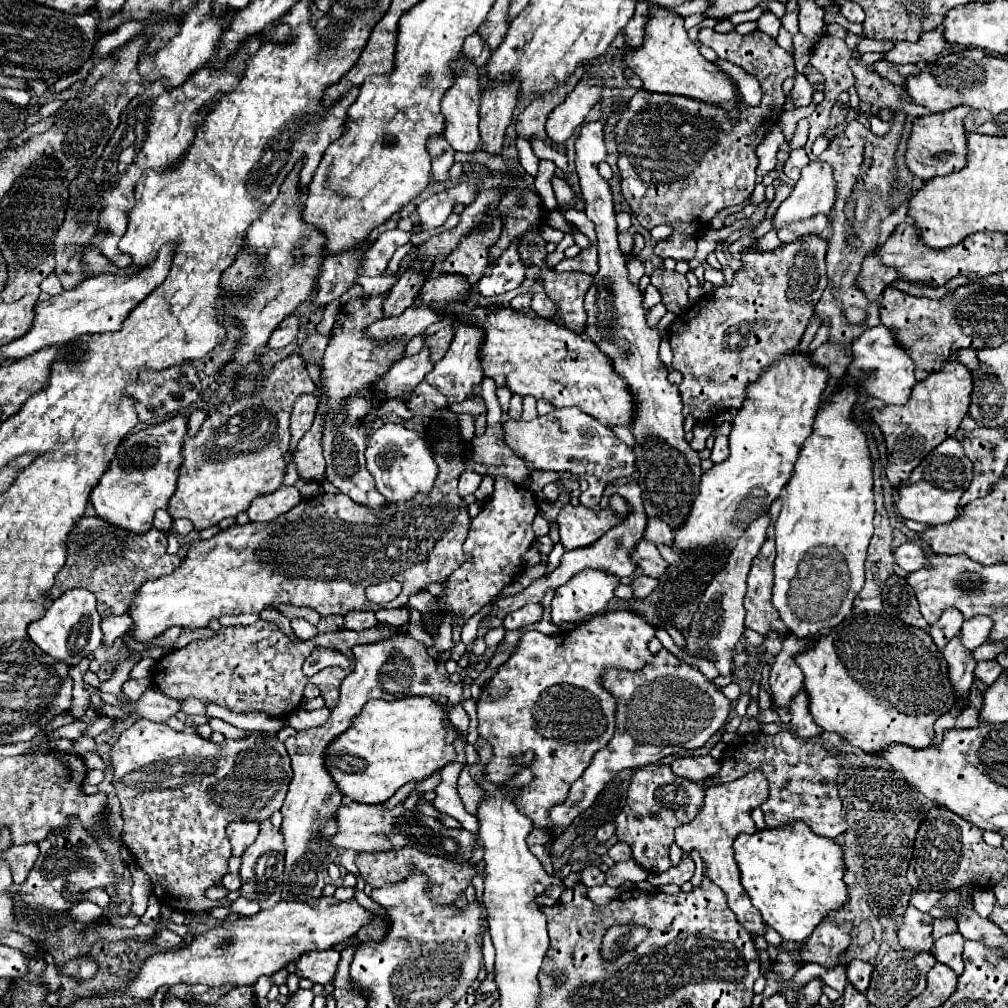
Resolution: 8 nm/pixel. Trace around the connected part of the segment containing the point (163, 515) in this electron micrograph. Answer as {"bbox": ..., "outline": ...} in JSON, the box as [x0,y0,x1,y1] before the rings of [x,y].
{"bbox":[153,510,173,532],"outline":[[[157,510],[157,512],[155,512],[155,518],[153,518],[153,526],[155,526],[157,530],[169,532],[171,520],[173,520],[173,518],[167,514],[167,510]]]}

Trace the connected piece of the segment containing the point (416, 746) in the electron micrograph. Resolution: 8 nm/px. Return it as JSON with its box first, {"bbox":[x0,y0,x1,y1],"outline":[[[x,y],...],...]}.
{"bbox":[327,696,455,804],"outline":[[[411,696],[393,702],[371,700],[355,718],[351,730],[327,748],[327,770],[343,796],[363,804],[383,804],[401,786],[429,778],[433,772],[455,762],[455,728],[445,726],[443,704],[427,696]]]}

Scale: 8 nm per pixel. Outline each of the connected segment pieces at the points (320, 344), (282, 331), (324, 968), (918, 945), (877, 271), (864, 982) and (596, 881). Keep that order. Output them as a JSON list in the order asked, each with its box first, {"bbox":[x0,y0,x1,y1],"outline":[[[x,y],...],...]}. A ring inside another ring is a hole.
[{"bbox":[299,334,329,364],"outline":[[[321,334],[305,338],[305,342],[299,346],[301,356],[305,358],[305,362],[317,362],[319,364],[321,358],[323,358],[323,350],[327,348],[327,342],[329,342],[329,338],[321,336]]]},{"bbox":[267,316,299,350],"outline":[[[287,316],[287,318],[273,330],[273,334],[271,334],[269,342],[267,342],[267,348],[273,348],[273,350],[285,348],[289,342],[295,340],[297,332],[299,332],[299,318],[297,318],[297,316]]]},{"bbox":[287,950,341,986],"outline":[[[323,950],[323,952],[315,952],[315,954],[303,954],[303,958],[299,958],[299,962],[293,962],[291,966],[287,966],[287,970],[291,974],[297,974],[299,978],[311,980],[313,984],[325,986],[325,984],[335,982],[339,960],[341,960],[341,952]]]},{"bbox":[897,906,933,952],"outline":[[[909,906],[903,926],[897,932],[901,946],[909,948],[909,950],[919,950],[919,952],[931,950],[933,948],[931,922],[933,922],[933,918],[929,914],[923,914],[915,906]]]},{"bbox":[859,254,899,300],"outline":[[[869,254],[863,260],[863,268],[859,274],[859,288],[867,294],[867,298],[877,300],[879,294],[897,278],[899,278],[899,272],[883,266],[877,254]]]},{"bbox":[847,962,873,992],"outline":[[[851,962],[851,966],[847,968],[847,978],[859,992],[865,992],[869,986],[871,972],[873,972],[873,966],[869,962]]]},{"bbox":[581,866,605,886],"outline":[[[587,866],[583,872],[581,872],[581,882],[585,886],[599,886],[605,882],[605,874],[601,872],[597,866]]]}]

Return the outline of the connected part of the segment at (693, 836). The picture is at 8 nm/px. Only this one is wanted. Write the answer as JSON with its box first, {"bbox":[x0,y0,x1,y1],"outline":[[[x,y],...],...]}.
{"bbox":[675,772,769,936],"outline":[[[759,772],[747,774],[747,776],[743,776],[743,778],[735,780],[735,782],[709,786],[705,790],[703,810],[695,816],[693,822],[683,824],[683,826],[679,826],[675,830],[675,844],[685,854],[691,854],[693,850],[699,852],[699,856],[701,856],[701,860],[705,864],[705,876],[727,894],[729,908],[733,910],[735,918],[743,924],[743,928],[751,936],[765,936],[767,926],[761,920],[761,914],[755,910],[755,906],[751,904],[747,892],[743,890],[743,886],[739,882],[739,868],[737,868],[737,862],[733,858],[733,840],[741,832],[755,832],[757,830],[755,822],[751,820],[751,812],[755,808],[759,808],[767,800],[767,796],[769,796],[767,780]]]}

